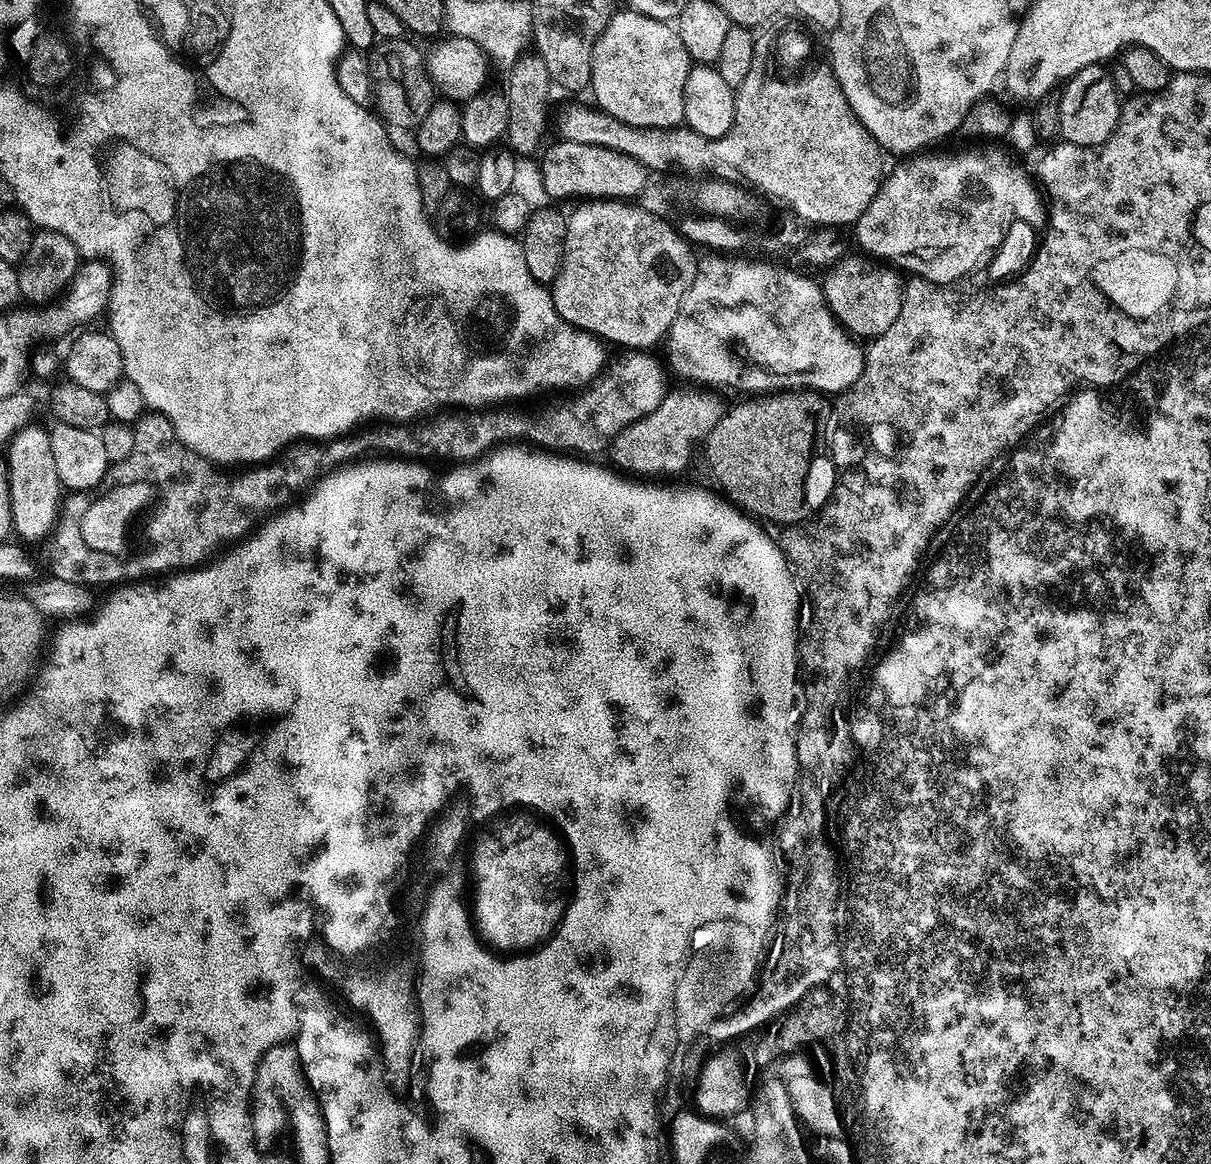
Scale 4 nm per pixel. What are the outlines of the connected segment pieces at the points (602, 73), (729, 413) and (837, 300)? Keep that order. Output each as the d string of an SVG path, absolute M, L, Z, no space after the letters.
M613 11L606 30L594 46L590 92L596 95L595 107L606 114L639 128L674 128L684 124L684 87L690 61L682 38L671 23L655 20L641 12Z
M790 388L787 390L777 390L767 394L756 394L751 398L744 398L741 404L736 404L725 411L724 417L718 422L718 426L714 426L714 430L710 430L710 434L702 442L704 448L704 456L708 459L708 468L712 471L712 476L721 484L723 495L727 496L736 506L747 512L754 518L761 521L774 524L793 524L799 525L805 519L804 516L804 483L808 480L808 471L812 468L812 447L816 444L816 431L821 431L822 425L827 421L830 415L830 400L825 393L815 392L812 388Z
M845 254L827 269L829 272L822 279L824 297L845 332L856 338L875 338L890 330L894 318L898 318L905 281L900 280L901 273L895 267L867 254L855 255Z

